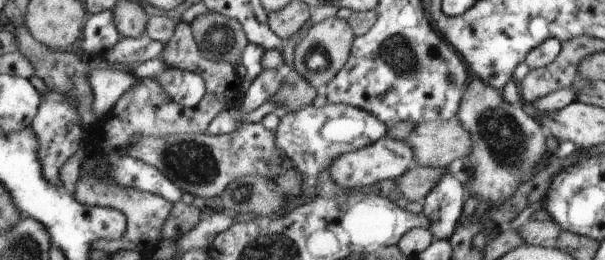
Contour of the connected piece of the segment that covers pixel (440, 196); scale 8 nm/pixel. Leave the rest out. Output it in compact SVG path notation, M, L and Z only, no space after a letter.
M450 173L442 174L422 200L422 214L430 220L428 231L434 240L448 240L460 223L466 190Z

